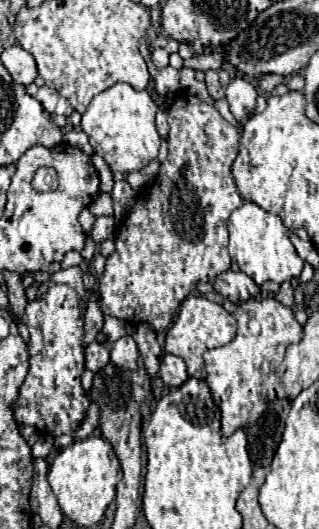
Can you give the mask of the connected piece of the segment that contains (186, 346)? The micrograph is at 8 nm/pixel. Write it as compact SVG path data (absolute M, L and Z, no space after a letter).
M190 294L180 310L178 310L178 316L176 320L172 322L172 326L166 330L166 342L164 342L164 350L168 354L174 354L174 356L180 356L186 366L188 366L188 376L194 376L194 378L206 378L206 372L204 372L204 358L202 354L210 348L218 348L218 346L224 346L232 340L232 336L236 334L236 320L230 312L226 312L220 304L216 302L210 302L206 300L204 296L198 296L198 294Z

